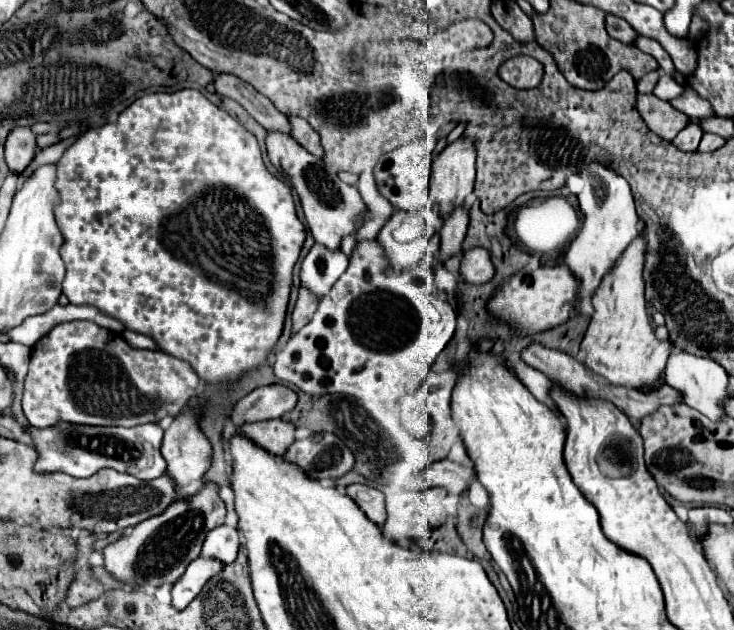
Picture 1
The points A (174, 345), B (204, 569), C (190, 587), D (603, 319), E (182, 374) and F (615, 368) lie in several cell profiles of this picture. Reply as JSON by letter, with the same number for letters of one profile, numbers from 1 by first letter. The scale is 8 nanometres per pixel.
{"A":1,"B":2,"C":2,"D":3,"E":4,"F":3}

